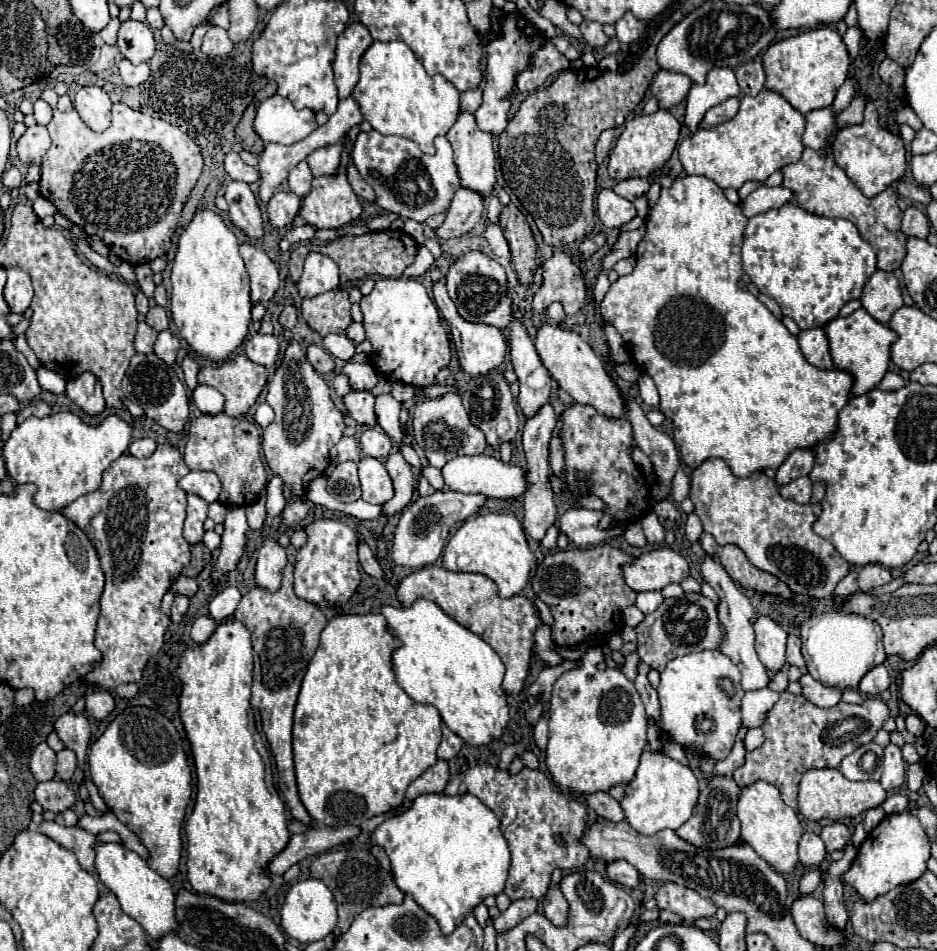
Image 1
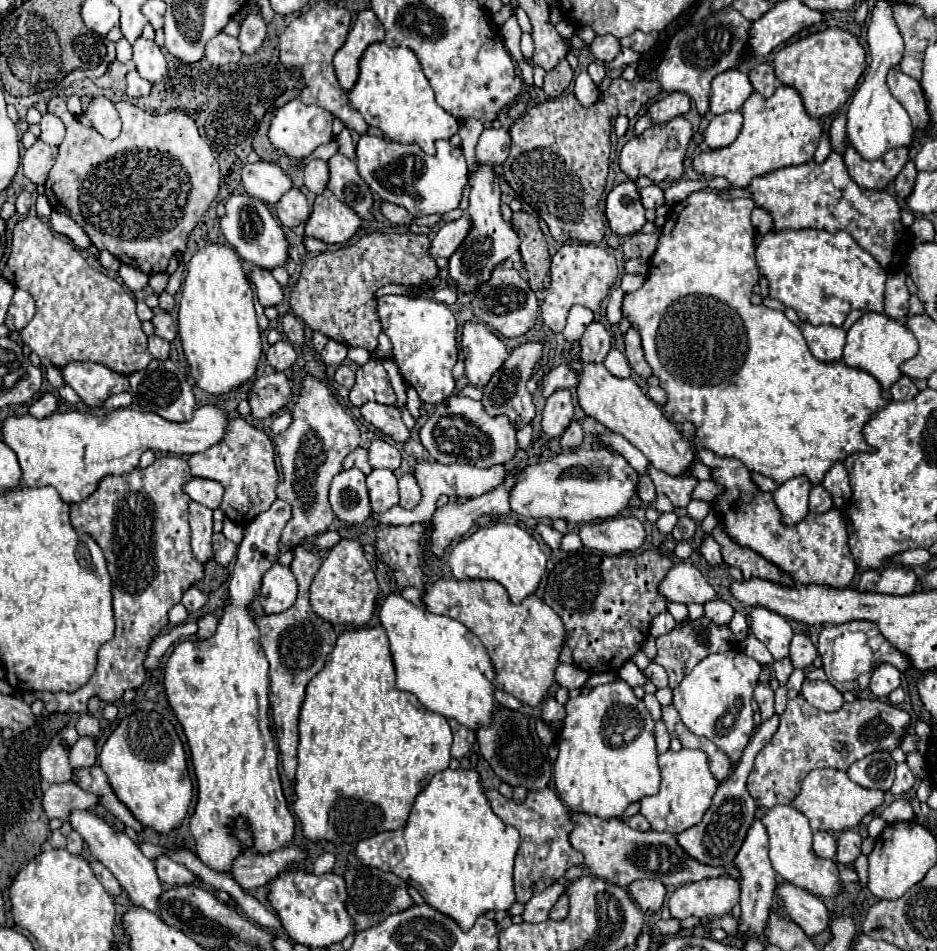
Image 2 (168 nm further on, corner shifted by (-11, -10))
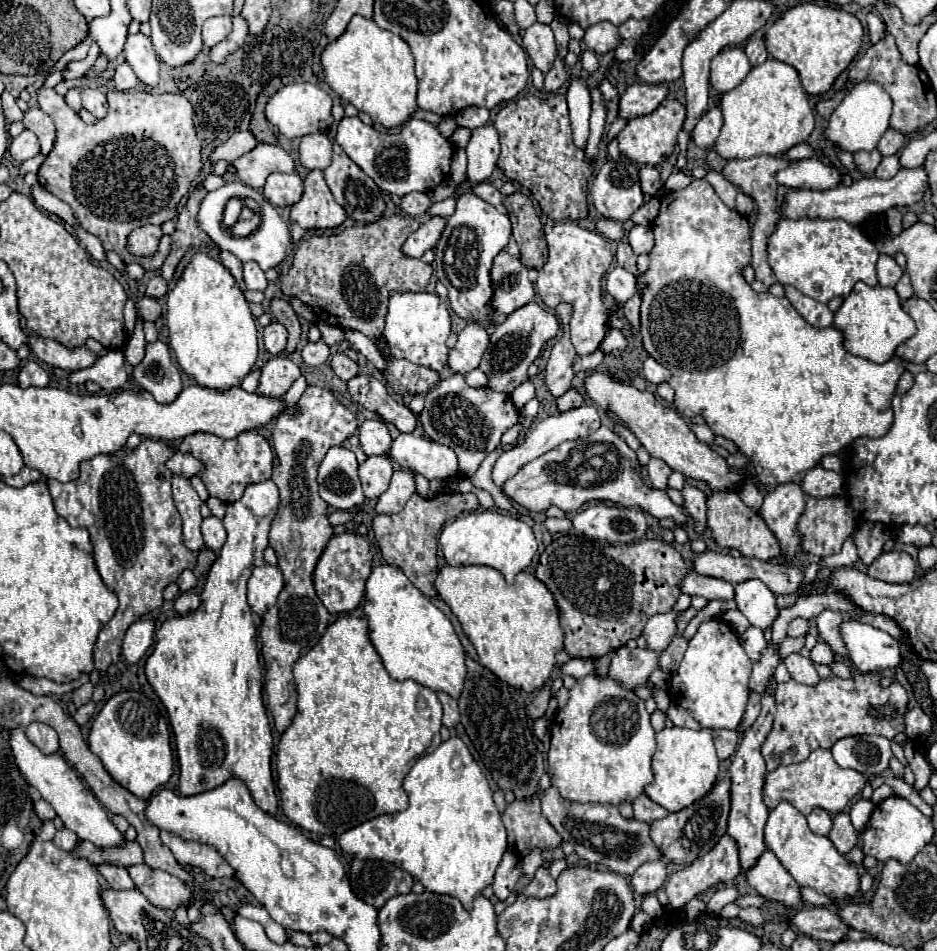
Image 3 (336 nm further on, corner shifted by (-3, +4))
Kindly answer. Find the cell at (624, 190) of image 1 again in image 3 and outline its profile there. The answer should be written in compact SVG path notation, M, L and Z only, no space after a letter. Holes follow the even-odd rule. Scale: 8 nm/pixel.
M642 166L640 168L640 184L642 184L642 192L656 196L662 190L662 180L660 180L660 172L652 166Z

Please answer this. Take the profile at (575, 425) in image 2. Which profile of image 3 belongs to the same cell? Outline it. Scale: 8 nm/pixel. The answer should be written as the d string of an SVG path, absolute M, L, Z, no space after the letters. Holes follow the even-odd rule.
M570 388L564 396L560 396L556 400L558 404L558 412L568 412L568 410L574 410L574 408L580 408L584 404L584 398L580 392L576 392L574 388Z

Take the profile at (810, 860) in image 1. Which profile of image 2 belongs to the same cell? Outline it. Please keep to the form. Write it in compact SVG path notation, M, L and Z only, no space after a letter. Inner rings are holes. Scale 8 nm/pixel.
M814 832L814 852L822 858L836 856L836 840L830 832Z

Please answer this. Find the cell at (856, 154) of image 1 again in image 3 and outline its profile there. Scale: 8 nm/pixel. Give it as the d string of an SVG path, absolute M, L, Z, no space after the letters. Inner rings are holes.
M860 150L860 152L854 152L854 164L856 164L856 168L862 174L872 174L878 168L880 160L882 160L882 154L878 150L870 150L870 152Z

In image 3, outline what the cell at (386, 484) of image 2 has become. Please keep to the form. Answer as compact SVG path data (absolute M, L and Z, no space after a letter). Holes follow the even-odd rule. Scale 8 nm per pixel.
M370 456L364 464L360 464L358 474L360 474L360 482L366 498L378 500L390 484L392 462L388 456Z

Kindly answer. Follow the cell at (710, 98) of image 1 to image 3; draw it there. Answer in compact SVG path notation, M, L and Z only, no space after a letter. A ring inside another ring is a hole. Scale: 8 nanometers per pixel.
M724 48L718 56L712 58L710 84L720 94L730 92L746 78L750 68L752 66L742 48Z

